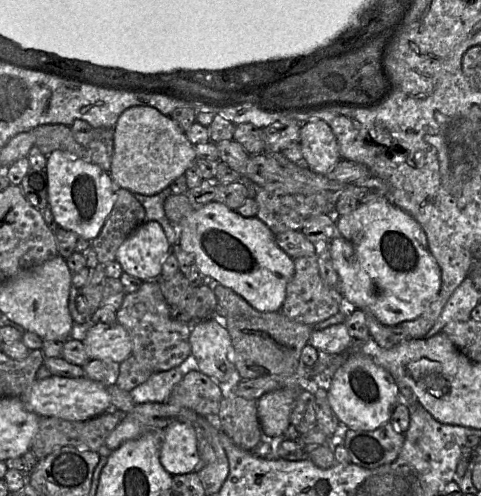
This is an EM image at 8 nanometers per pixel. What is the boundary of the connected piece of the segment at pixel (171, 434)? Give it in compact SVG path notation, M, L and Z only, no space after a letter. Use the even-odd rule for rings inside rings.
M174 423L162 432L160 463L172 476L200 469L199 434L187 423Z

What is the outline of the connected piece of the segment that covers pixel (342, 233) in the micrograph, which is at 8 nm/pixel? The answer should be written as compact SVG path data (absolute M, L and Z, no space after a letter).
M388 199L360 203L350 214L335 220L335 236L329 242L332 264L339 277L338 289L354 309L370 312L385 326L396 326L421 316L436 299L441 270L431 254L426 235L418 222Z

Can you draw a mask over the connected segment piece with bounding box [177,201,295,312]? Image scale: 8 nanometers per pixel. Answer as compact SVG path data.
M211 201L196 208L178 225L179 244L192 255L199 270L233 290L261 312L279 312L286 287L294 275L294 259L277 244L275 234L255 217L243 217L227 206Z

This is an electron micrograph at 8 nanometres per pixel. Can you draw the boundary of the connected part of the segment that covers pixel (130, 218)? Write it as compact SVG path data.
M116 188L113 208L98 236L91 240L91 247L99 263L116 261L118 247L145 221L145 208L133 193L124 188Z

